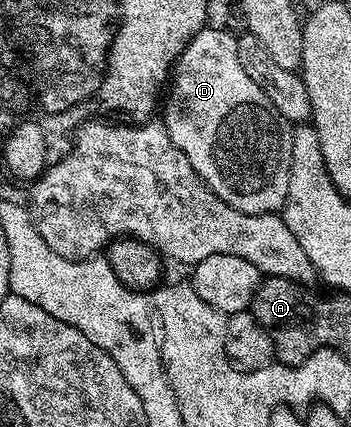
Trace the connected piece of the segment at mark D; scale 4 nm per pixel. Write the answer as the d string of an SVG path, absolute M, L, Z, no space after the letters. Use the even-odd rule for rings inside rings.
M205 28L185 47L169 77L161 120L169 131L169 139L173 139L185 159L189 159L193 171L197 171L203 183L229 203L229 207L253 215L279 213L285 195L289 195L293 126L283 118L281 111L277 111L277 107L273 107L263 88L245 75L245 67L241 67L241 59L237 59L239 43L236 34L224 29Z

